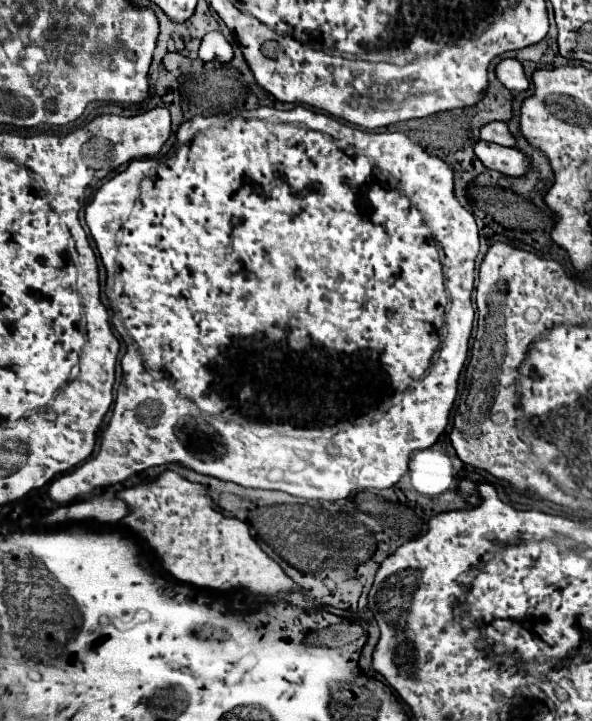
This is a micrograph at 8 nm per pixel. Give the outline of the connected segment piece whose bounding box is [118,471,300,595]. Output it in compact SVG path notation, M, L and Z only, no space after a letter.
M174 471L162 473L156 481L136 485L118 493L130 507L128 519L120 521L128 529L136 531L158 553L166 571L184 583L212 589L246 587L252 593L276 595L280 591L296 591L298 585L290 583L290 577L274 563L248 531L248 523L222 517L210 505L210 497L204 485L190 483Z

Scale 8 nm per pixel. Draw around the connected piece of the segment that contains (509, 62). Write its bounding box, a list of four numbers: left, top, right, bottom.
[496,59,530,91]

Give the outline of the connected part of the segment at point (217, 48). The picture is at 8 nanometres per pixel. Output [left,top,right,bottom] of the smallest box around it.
[200,31,234,63]

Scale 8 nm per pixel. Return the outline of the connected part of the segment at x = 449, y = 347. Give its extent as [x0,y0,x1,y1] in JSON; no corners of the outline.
[50,107,480,503]

